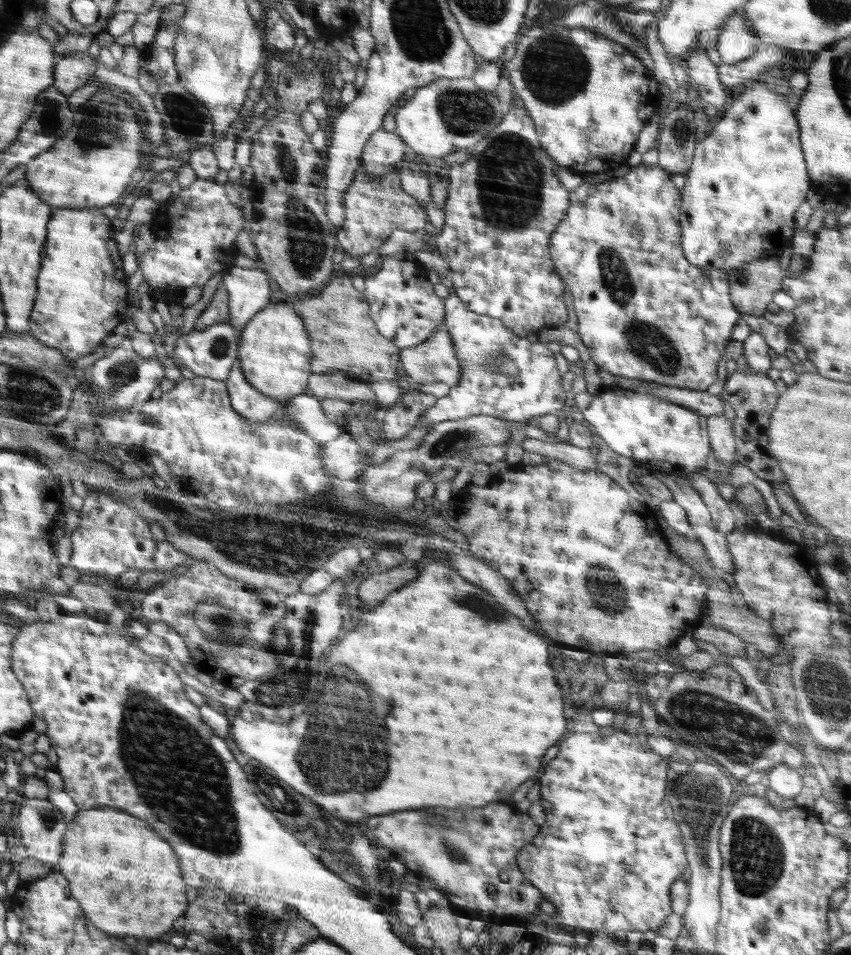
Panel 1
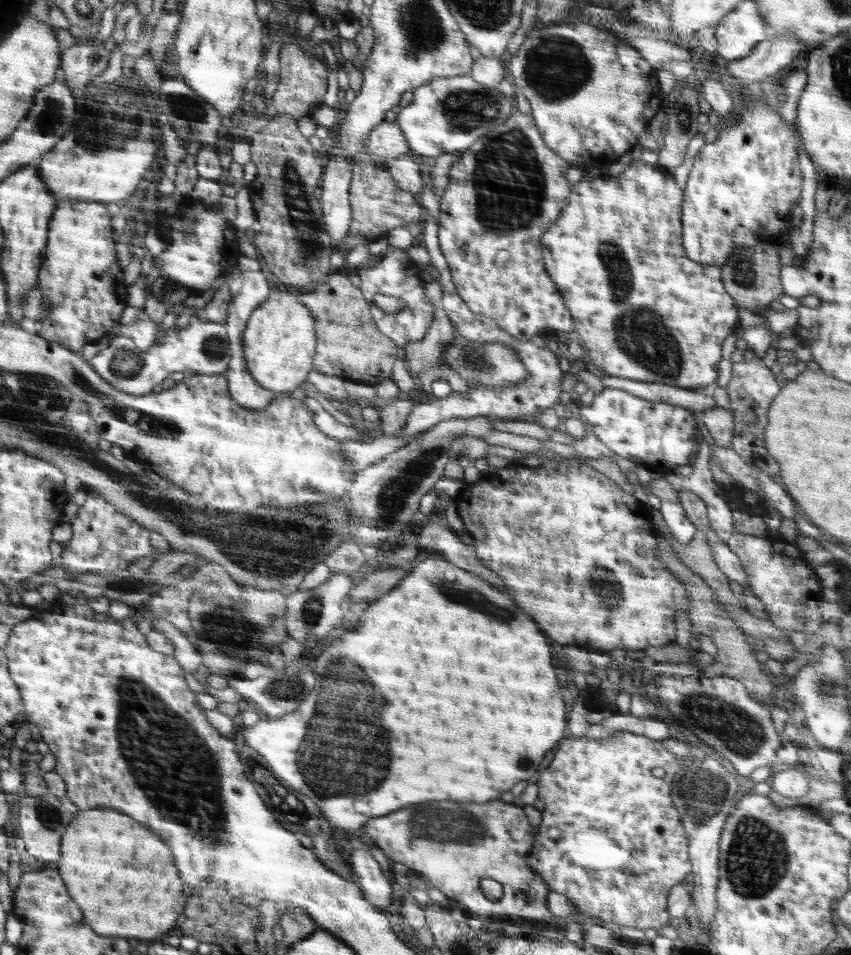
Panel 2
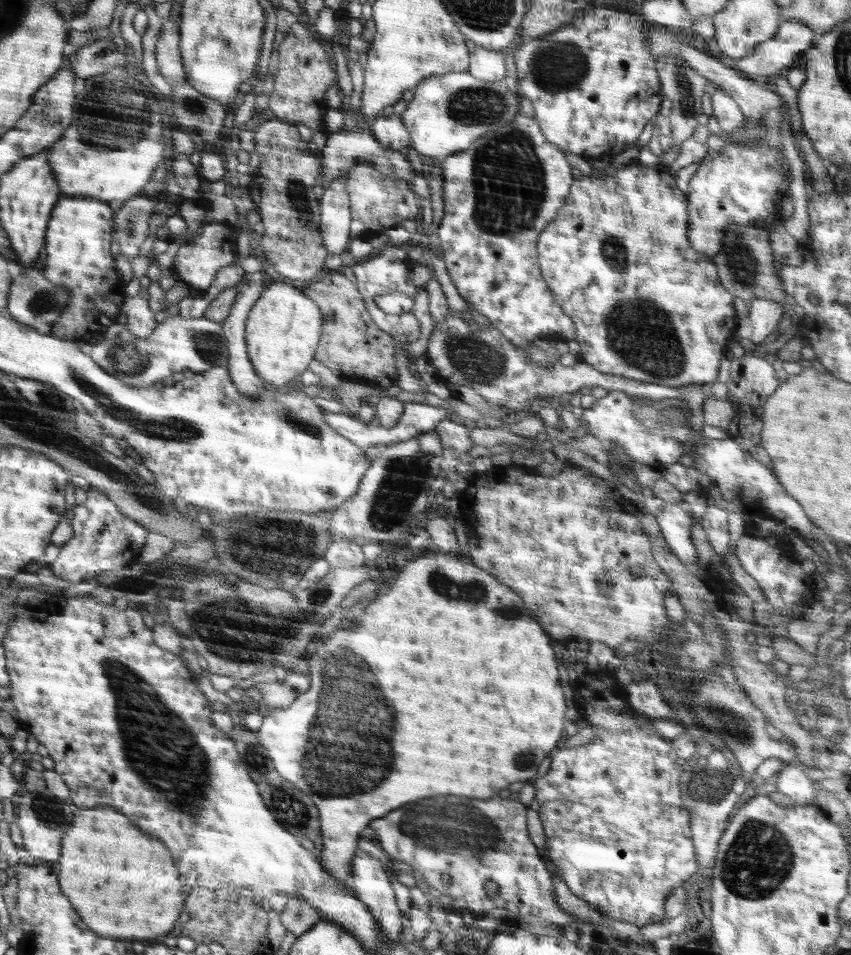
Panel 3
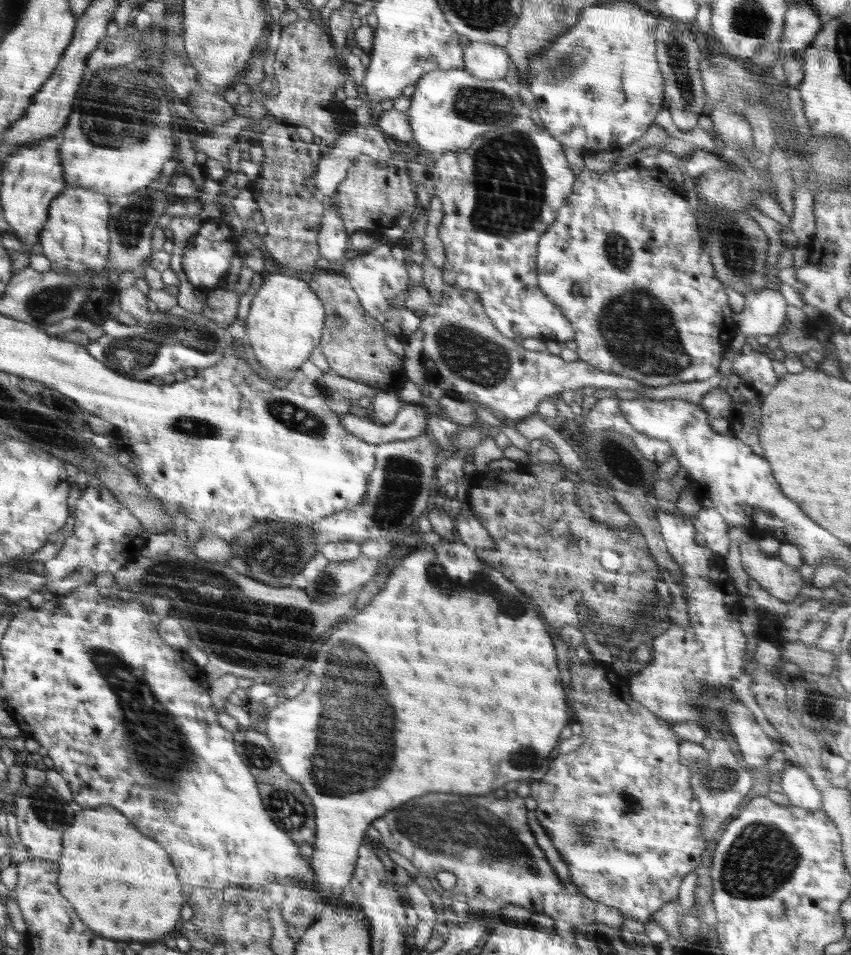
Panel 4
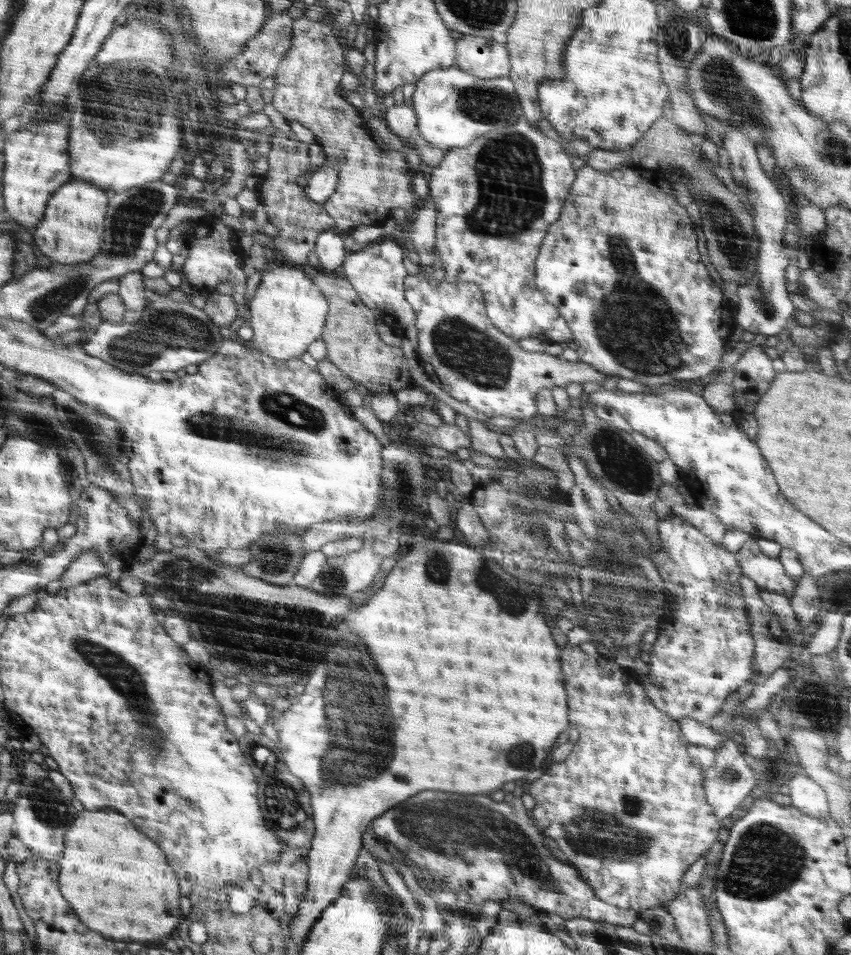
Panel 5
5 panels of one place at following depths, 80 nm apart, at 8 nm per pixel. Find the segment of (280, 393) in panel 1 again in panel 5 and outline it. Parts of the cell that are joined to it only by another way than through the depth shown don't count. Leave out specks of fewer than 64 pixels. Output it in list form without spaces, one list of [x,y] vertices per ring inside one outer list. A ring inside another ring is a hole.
[[[267,267],[261,276],[260,286],[250,302],[250,328],[253,330],[253,344],[262,354],[274,361],[301,359],[310,346],[325,329],[329,315],[329,302],[310,279],[302,267]]]

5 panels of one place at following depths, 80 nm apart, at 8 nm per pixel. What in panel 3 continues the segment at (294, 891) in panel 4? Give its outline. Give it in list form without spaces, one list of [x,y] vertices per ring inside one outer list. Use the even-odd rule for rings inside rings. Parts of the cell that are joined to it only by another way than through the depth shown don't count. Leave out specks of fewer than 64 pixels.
[[[289,899],[284,910],[279,913],[282,924],[288,932],[299,937],[308,932],[322,918],[318,909],[298,899]]]

